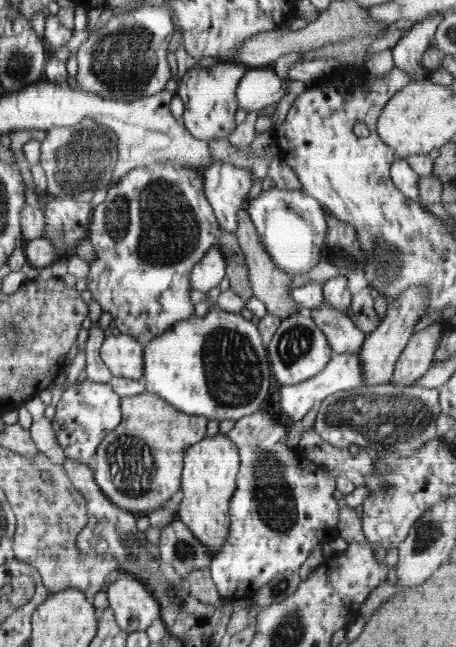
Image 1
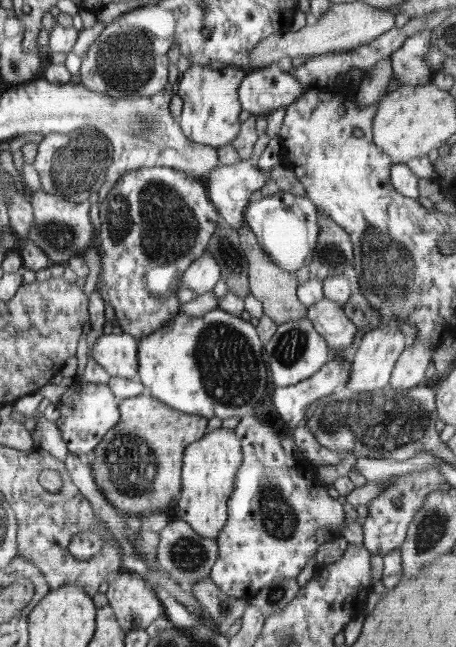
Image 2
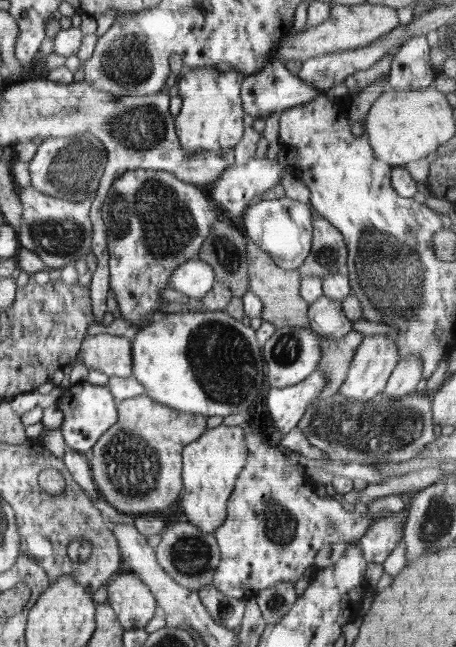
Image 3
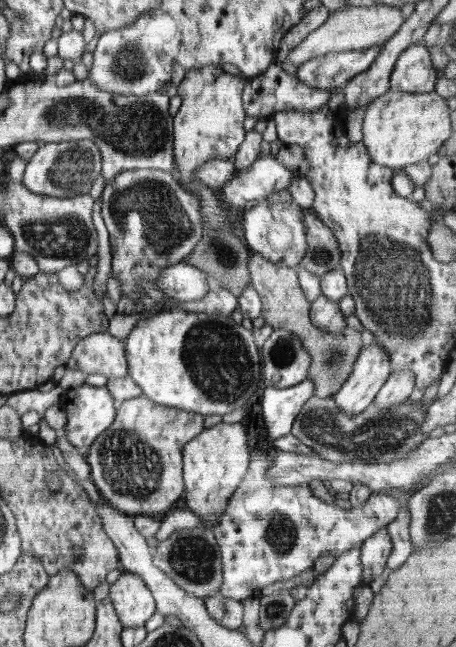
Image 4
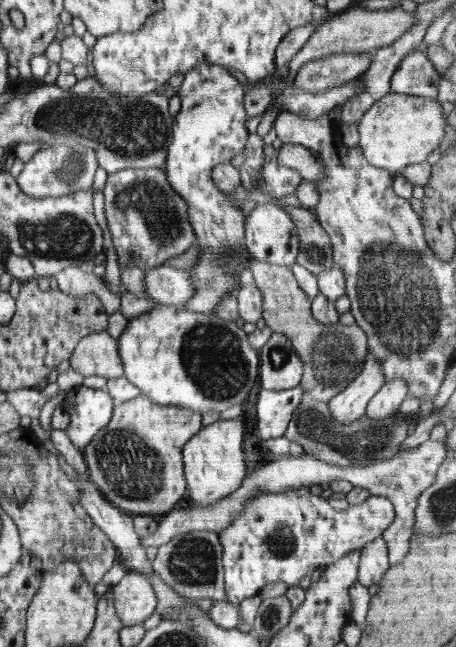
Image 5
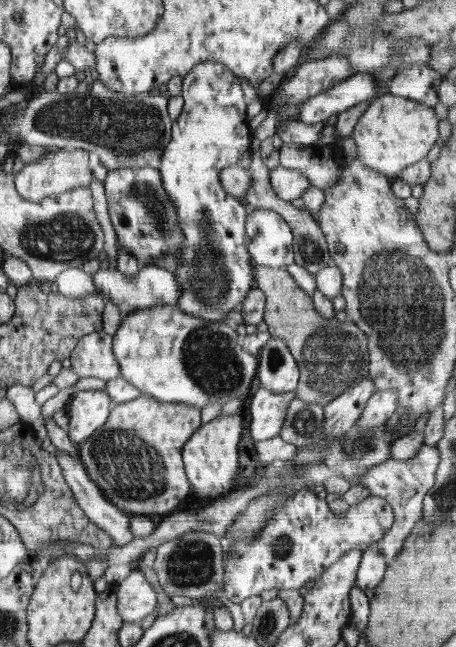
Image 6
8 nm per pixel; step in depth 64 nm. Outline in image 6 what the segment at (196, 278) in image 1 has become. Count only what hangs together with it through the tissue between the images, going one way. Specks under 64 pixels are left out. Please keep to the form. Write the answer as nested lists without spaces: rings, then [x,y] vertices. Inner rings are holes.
[[[154,264],[141,267],[133,277],[129,277],[117,268],[112,270],[109,268],[105,270],[98,269],[91,275],[98,291],[106,299],[112,299],[112,303],[124,313],[152,307],[153,305],[167,305],[168,303],[176,305],[180,294],[182,294],[182,288],[177,283],[175,271],[160,268]]]

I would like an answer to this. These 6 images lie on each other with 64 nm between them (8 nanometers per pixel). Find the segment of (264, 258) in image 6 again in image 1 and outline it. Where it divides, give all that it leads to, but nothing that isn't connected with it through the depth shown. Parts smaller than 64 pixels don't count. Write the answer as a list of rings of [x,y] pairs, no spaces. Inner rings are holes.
[[[276,187],[248,199],[247,211],[266,252],[279,269],[294,277],[316,266],[324,250],[329,216],[316,198],[302,190]]]

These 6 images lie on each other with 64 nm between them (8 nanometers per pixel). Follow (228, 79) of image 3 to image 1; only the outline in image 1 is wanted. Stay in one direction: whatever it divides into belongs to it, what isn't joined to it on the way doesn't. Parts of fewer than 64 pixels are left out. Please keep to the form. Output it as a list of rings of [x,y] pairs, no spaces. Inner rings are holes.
[[[219,61],[211,68],[203,68],[194,64],[179,80],[177,95],[184,103],[181,121],[194,138],[208,143],[215,138],[224,138],[232,134],[237,125],[234,115],[239,108],[236,90],[247,72],[247,66],[240,62]]]

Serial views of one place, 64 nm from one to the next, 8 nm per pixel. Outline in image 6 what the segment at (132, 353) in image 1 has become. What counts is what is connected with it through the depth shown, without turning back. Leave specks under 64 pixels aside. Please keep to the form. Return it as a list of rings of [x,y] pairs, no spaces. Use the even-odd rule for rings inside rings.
[[[103,330],[81,336],[71,350],[71,369],[80,379],[92,377],[107,382],[120,376],[112,345],[113,336]]]

